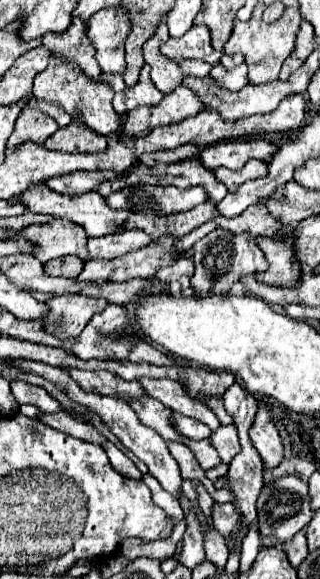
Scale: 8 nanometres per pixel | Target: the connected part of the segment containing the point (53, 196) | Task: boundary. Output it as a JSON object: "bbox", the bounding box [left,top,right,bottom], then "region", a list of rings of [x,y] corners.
{"bbox":[20,184,134,236],"region":[[[32,184],[32,186],[20,196],[20,200],[22,200],[32,212],[52,214],[52,216],[56,216],[56,218],[66,218],[66,220],[72,220],[72,222],[80,224],[80,226],[86,230],[88,236],[106,236],[106,234],[122,232],[126,218],[128,218],[130,214],[134,214],[132,210],[112,210],[112,208],[108,208],[106,200],[104,200],[98,192],[90,192],[90,194],[78,196],[78,198],[70,198],[70,196],[52,192],[52,190],[48,190],[46,186],[42,186],[42,184]]]}

